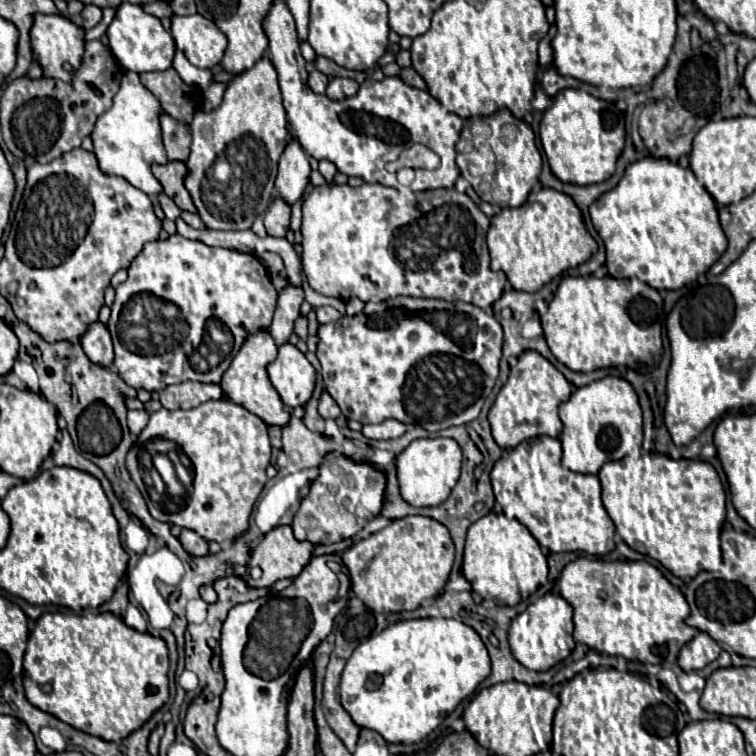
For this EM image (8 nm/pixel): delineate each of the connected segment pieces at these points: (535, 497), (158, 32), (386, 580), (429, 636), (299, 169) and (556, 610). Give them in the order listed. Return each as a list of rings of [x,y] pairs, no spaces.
[[[546,435],[522,441],[518,447],[510,449],[508,457],[500,459],[490,473],[495,500],[500,503],[508,519],[516,519],[528,527],[546,553],[584,551],[588,555],[606,555],[614,549],[614,523],[600,501],[600,481],[596,475],[582,475],[564,469],[560,463],[560,453],[560,441]]]
[[[120,3],[112,23],[106,29],[106,35],[110,41],[110,51],[114,53],[118,63],[128,71],[136,71],[136,73],[166,71],[172,65],[174,49],[176,49],[172,35],[162,27],[158,17],[148,15],[140,5]]]
[[[414,515],[394,519],[382,531],[354,543],[342,553],[342,561],[352,577],[352,593],[368,609],[378,613],[414,611],[444,589],[454,563],[454,543],[442,523]]]
[[[410,619],[388,625],[382,633],[362,641],[350,655],[342,679],[340,697],[358,727],[380,733],[386,743],[412,745],[432,733],[462,699],[474,695],[476,687],[490,675],[490,657],[480,635],[458,619]]]
[[[292,139],[280,157],[276,175],[276,189],[280,191],[280,197],[288,205],[294,205],[294,201],[308,187],[308,175],[310,175],[308,157],[302,145],[296,139]]]
[[[546,593],[536,603],[528,605],[524,613],[512,619],[512,625],[508,631],[508,643],[510,643],[510,649],[516,661],[520,661],[526,669],[548,671],[556,663],[564,661],[574,649],[572,607],[560,595]]]

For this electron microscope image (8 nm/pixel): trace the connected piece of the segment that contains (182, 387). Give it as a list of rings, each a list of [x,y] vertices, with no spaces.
[[[184,381],[180,385],[168,385],[160,391],[160,403],[166,409],[192,409],[202,405],[210,399],[220,399],[222,389],[214,383],[196,383],[196,381]]]

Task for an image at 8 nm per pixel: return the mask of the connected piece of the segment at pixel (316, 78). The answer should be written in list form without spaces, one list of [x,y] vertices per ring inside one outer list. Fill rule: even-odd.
[[[314,69],[310,73],[310,77],[308,77],[308,85],[310,85],[310,89],[314,93],[324,93],[326,91],[326,85],[328,85],[328,77],[324,73],[320,73],[320,71]]]

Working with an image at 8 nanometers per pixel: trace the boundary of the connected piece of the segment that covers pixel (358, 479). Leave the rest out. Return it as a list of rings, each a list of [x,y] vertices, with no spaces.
[[[328,455],[318,467],[318,477],[314,479],[308,497],[302,501],[298,513],[294,515],[294,535],[300,541],[310,541],[314,545],[334,543],[346,537],[354,537],[364,523],[372,521],[384,503],[386,477],[382,471],[368,463],[354,463],[344,455]]]

